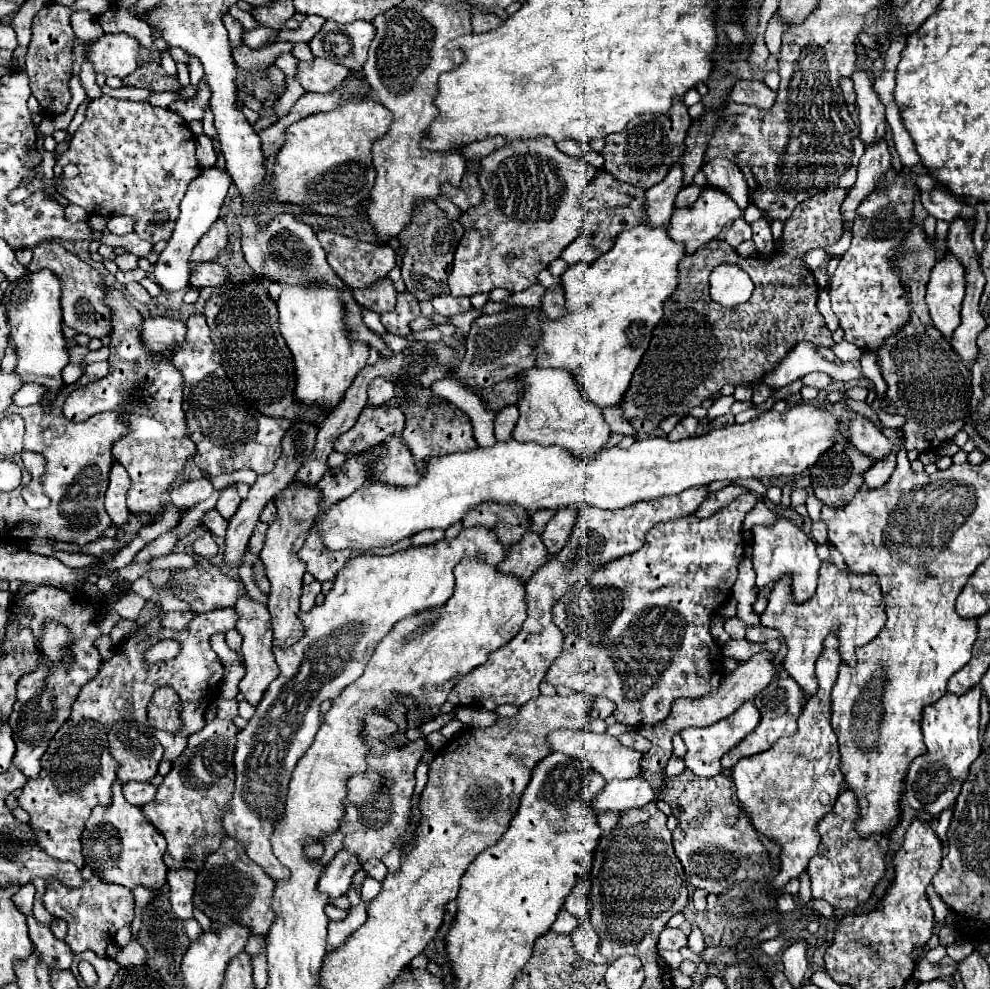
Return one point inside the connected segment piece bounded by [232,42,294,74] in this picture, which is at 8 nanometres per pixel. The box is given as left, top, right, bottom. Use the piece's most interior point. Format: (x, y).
(256, 61)

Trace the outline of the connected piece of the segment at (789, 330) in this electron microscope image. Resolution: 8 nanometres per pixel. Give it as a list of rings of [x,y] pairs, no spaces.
[[[829,190],[810,196],[808,200],[800,202],[794,214],[784,224],[782,240],[776,244],[776,250],[770,258],[740,258],[738,264],[750,274],[754,282],[752,298],[740,306],[728,308],[710,298],[710,272],[720,262],[718,260],[718,246],[714,252],[708,252],[702,260],[702,250],[698,248],[694,254],[684,256],[680,264],[680,276],[678,276],[678,290],[676,294],[666,300],[664,304],[664,318],[654,328],[654,336],[650,340],[650,346],[646,354],[642,356],[642,362],[638,364],[630,388],[626,390],[620,408],[624,418],[632,424],[632,428],[638,434],[648,434],[658,428],[658,424],[672,416],[672,414],[686,414],[690,408],[700,406],[706,398],[720,392],[724,384],[736,384],[736,386],[752,386],[758,380],[764,380],[766,374],[776,370],[784,356],[800,342],[810,340],[816,346],[834,348],[832,332],[826,328],[824,318],[820,316],[816,302],[818,302],[818,286],[812,276],[812,270],[804,262],[804,254],[808,250],[826,248],[830,244],[836,244],[842,236],[840,226],[840,206],[846,198],[846,190]]]

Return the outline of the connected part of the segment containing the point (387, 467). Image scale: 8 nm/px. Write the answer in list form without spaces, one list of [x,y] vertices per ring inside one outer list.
[[[398,436],[386,438],[384,444],[386,448],[390,448],[390,452],[370,466],[372,480],[386,480],[386,484],[414,484],[414,480],[418,478],[418,468],[410,450],[402,446],[402,440]]]

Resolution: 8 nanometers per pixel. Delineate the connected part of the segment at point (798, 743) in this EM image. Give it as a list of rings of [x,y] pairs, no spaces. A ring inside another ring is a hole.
[[[830,632],[824,640],[824,650],[816,662],[818,692],[806,702],[798,718],[796,734],[790,738],[780,738],[780,742],[766,752],[740,758],[738,764],[730,768],[738,800],[750,814],[752,824],[756,826],[756,830],[774,838],[782,846],[782,868],[780,874],[774,878],[772,888],[784,888],[788,880],[798,878],[802,870],[806,870],[810,858],[820,844],[816,824],[822,816],[832,812],[834,802],[840,794],[840,784],[844,780],[844,774],[840,770],[838,736],[830,724],[830,692],[836,682],[840,664],[838,644],[838,636]]]

